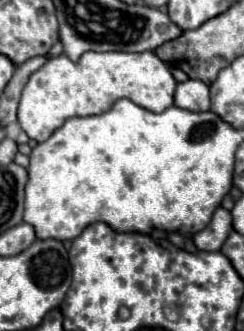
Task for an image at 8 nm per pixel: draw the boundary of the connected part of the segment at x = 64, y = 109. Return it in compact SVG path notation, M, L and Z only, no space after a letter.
M87 51L79 61L71 61L67 55L49 59L39 71L35 71L19 101L19 125L37 143L47 141L67 119L89 117L105 113L121 97L131 99L143 109L161 113L173 105L177 81L171 75L165 61L161 61L153 51L143 53L97 53Z

